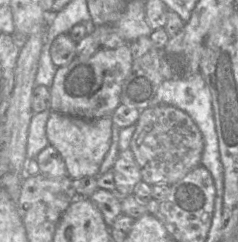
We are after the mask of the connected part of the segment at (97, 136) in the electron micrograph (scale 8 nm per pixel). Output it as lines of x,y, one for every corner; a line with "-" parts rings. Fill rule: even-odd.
55,111
50,113
46,124
47,139
62,156
71,179
99,176
100,166
110,148
112,126
111,117
86,120

